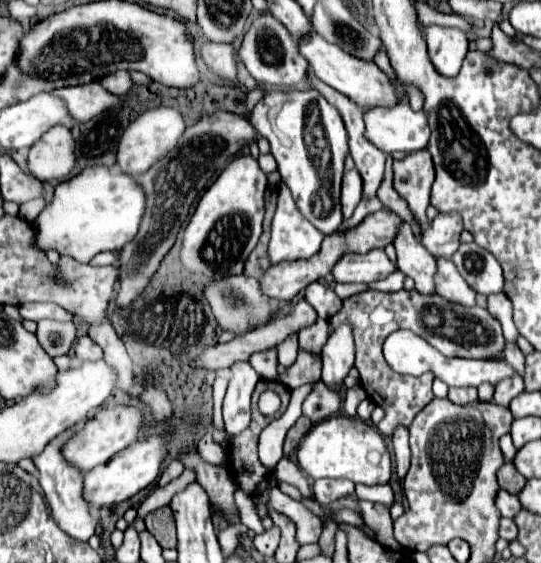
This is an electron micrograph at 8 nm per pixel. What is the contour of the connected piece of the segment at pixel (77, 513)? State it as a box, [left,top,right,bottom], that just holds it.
[33,423,97,541]

